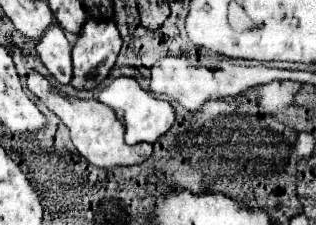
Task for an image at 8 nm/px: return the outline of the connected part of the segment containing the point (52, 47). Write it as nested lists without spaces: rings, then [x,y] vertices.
[[[52,23],[36,45],[36,51],[42,59],[42,63],[48,67],[50,75],[58,83],[64,83],[64,85],[70,83],[70,77],[72,77],[70,49],[72,47],[64,35],[64,29],[60,29],[58,23]]]

